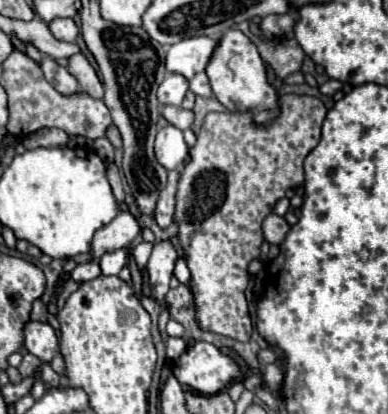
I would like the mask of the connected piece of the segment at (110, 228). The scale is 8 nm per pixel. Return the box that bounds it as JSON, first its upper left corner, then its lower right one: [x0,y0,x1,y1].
[90,211,140,263]

